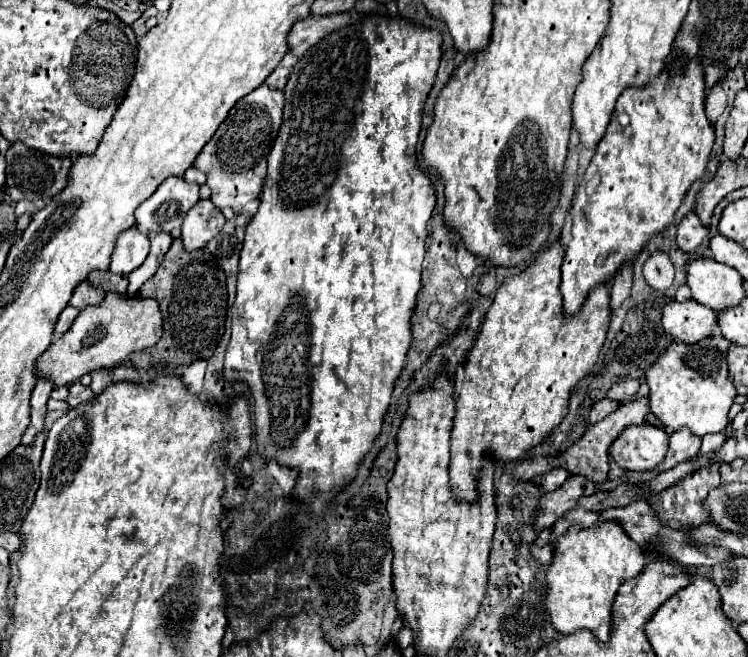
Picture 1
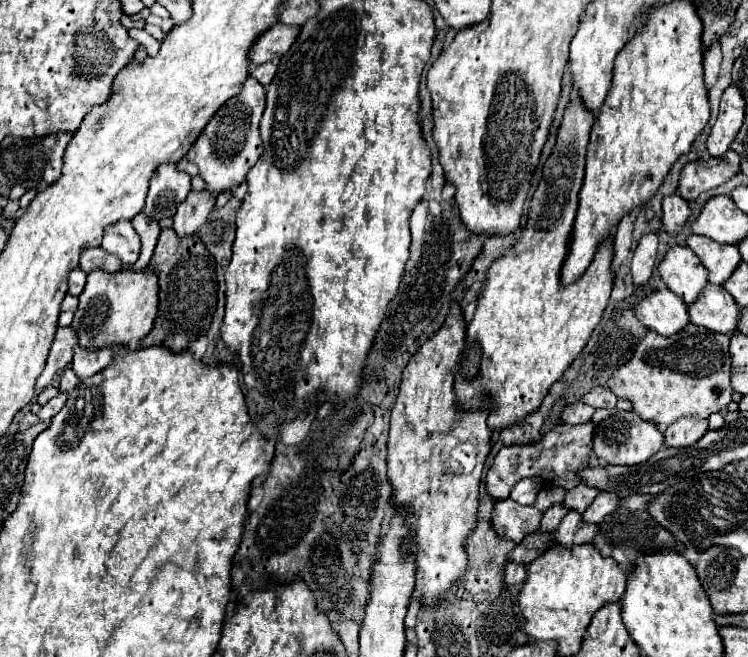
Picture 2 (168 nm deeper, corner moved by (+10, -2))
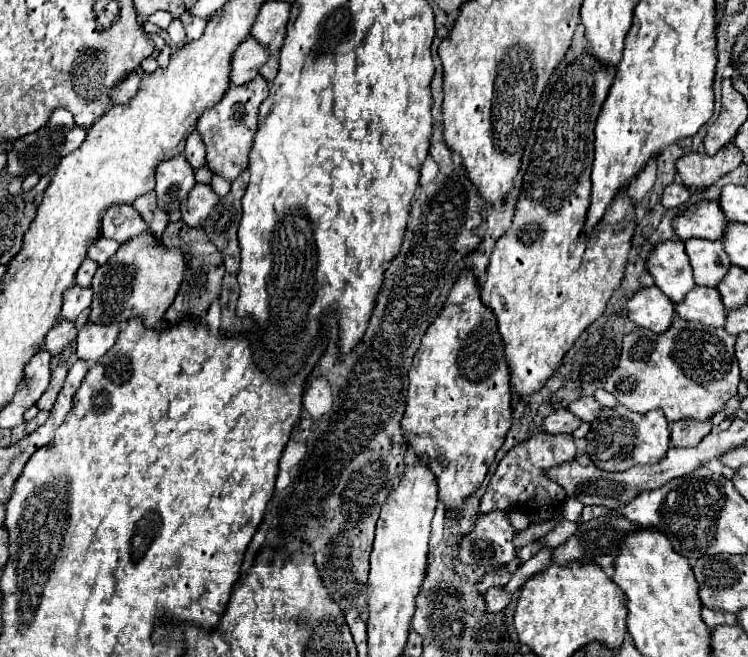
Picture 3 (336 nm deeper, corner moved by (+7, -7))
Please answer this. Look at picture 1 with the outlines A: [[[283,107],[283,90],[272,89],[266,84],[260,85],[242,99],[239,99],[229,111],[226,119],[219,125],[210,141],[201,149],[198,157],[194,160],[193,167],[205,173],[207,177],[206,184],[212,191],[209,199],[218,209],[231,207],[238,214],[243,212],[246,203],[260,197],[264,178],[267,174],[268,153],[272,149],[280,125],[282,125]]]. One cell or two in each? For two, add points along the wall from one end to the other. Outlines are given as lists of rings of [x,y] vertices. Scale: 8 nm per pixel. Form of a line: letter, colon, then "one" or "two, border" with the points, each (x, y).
A: one

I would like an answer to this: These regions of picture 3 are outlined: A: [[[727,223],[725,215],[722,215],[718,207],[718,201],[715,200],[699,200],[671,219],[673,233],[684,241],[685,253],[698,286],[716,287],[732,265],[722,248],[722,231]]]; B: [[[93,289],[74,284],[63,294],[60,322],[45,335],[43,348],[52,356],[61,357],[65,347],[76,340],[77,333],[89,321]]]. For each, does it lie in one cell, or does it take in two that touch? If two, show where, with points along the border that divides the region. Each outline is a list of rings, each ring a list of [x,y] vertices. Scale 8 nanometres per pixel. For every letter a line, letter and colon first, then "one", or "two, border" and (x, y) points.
A: two, border (683, 240), (692, 237), (721, 240)
B: two, border (89, 309), (85, 308), (74, 319), (60, 319)

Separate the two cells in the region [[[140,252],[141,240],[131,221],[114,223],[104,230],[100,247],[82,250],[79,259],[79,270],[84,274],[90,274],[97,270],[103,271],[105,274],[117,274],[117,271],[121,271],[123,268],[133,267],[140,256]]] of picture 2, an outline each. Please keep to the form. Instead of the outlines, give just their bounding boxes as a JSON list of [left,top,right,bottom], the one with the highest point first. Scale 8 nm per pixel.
[[101,221,141,268],[79,247,123,274]]

